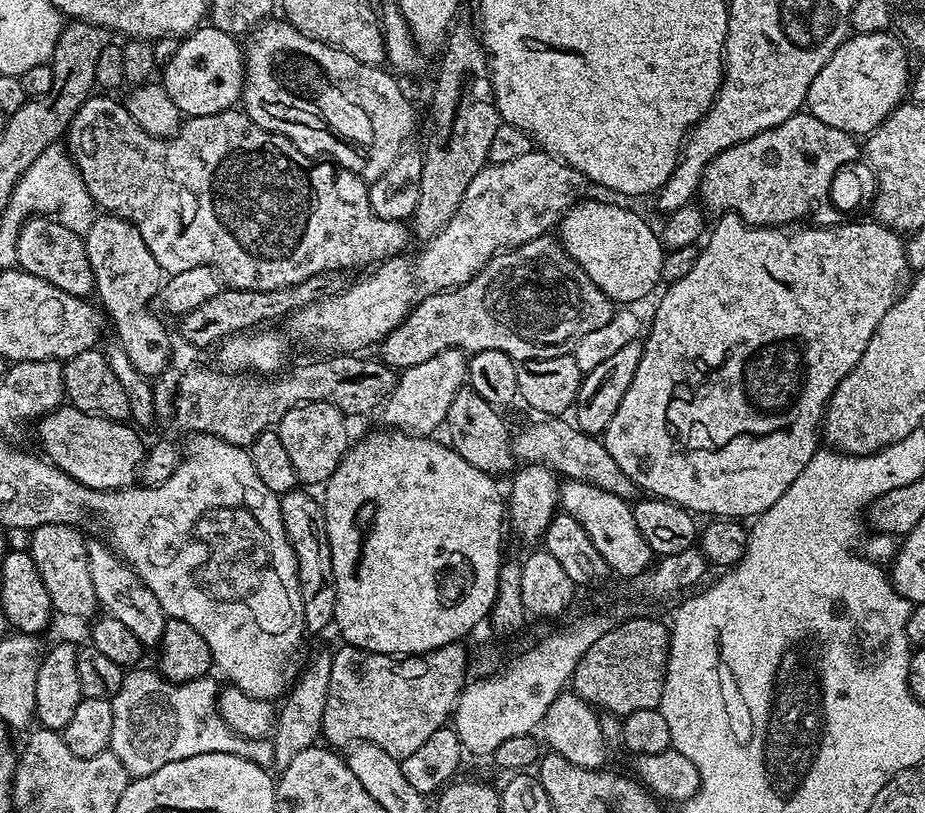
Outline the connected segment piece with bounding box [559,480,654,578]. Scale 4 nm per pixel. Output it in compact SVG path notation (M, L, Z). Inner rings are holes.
M568 480L560 488L559 507L562 512L574 518L589 535L590 542L606 562L609 573L635 578L641 576L654 563L654 553L646 546L646 538L638 534L634 523L632 504L629 501L610 494L598 486L592 486L581 480Z

